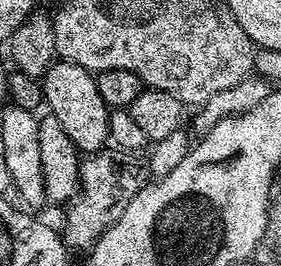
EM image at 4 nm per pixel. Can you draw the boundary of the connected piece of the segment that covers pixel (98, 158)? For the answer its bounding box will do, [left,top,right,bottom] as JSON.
[61,148,139,249]

